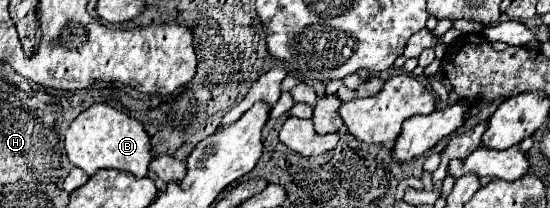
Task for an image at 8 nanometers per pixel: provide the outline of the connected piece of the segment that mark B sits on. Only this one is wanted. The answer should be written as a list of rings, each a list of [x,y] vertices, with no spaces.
[[[93,104],[71,122],[65,134],[65,152],[69,162],[81,168],[87,176],[93,176],[101,168],[117,168],[143,178],[147,176],[149,162],[153,158],[149,136],[145,134],[143,126],[109,104]]]

